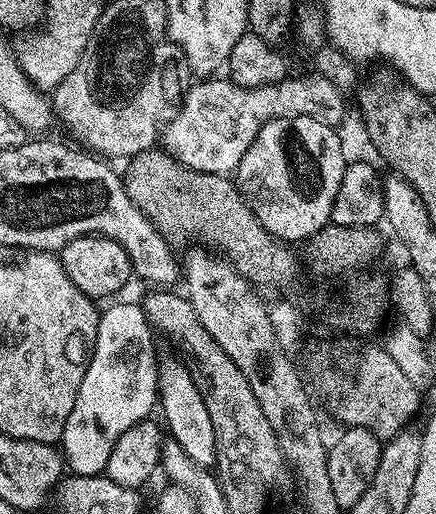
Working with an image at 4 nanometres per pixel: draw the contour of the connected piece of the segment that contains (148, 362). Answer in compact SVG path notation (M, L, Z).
M139 304L113 305L112 307L105 307L105 309L99 313L94 354L90 358L88 368L84 372L84 380L80 380L80 392L76 392L76 404L72 404L72 416L68 416L68 424L64 424L64 432L62 433L62 441L60 443L60 453L71 475L105 475L106 465L112 456L112 452L116 448L116 444L120 440L120 436L124 436L124 432L128 432L128 428L132 428L136 424L147 421L147 419L153 415L150 414L153 410L155 413L156 407L158 406L158 363L160 360L158 356L154 356L154 338L156 339L155 331L152 329L145 312Z

